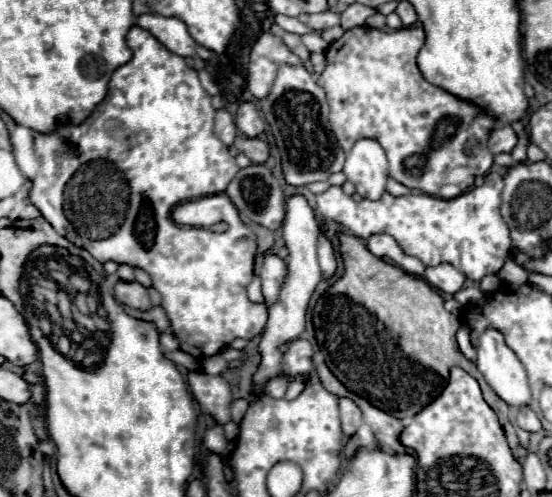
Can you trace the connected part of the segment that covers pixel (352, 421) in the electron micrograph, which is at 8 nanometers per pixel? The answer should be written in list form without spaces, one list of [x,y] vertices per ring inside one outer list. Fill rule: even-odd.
[[[340,399],[340,415],[342,415],[342,431],[346,437],[352,437],[360,423],[362,423],[362,413],[360,409],[350,401],[350,399]]]

